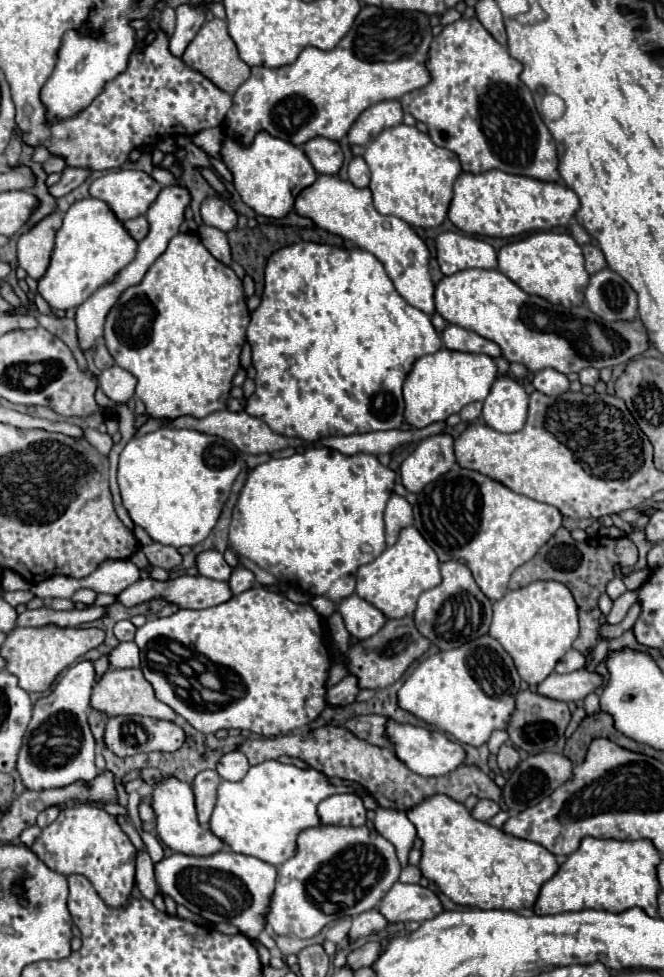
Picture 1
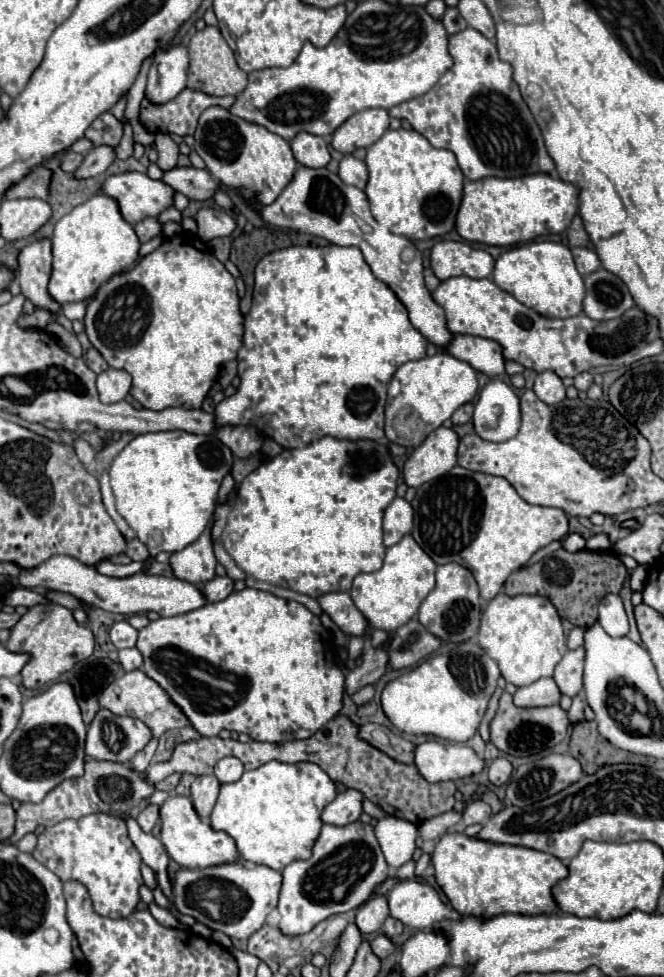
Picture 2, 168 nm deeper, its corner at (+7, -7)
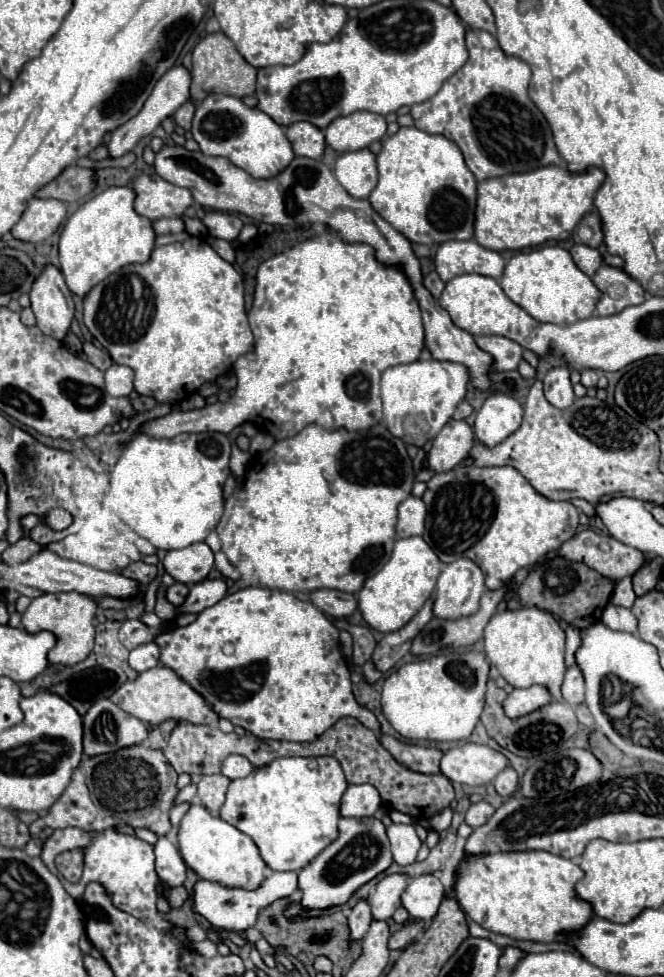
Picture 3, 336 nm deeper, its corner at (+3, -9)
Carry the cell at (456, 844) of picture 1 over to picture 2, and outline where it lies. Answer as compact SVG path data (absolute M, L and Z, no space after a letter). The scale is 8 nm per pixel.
M445 834L441 842L435 846L431 862L435 866L435 878L441 890L447 894L449 902L463 916L475 916L481 920L489 920L501 914L553 914L557 912L555 898L551 888L569 874L569 868L555 858L553 854L523 848L523 846L507 846L493 844L477 838L469 838L465 834Z

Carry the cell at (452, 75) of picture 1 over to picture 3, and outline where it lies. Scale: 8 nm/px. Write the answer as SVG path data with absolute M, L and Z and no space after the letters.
M467 30L465 42L469 50L469 60L465 62L465 66L459 72L455 72L449 80L445 80L441 90L433 98L411 106L411 116L415 120L415 126L427 134L441 134L453 140L461 148L467 168L479 182L505 174L529 172L543 166L563 166L563 160L555 148L553 134L545 116L527 96L531 80L529 66L521 58L505 56L503 50L499 48L499 42L489 32Z

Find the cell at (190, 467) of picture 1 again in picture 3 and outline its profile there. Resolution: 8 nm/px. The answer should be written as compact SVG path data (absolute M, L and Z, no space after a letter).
M219 432L179 434L175 438L151 438L139 434L121 454L111 470L111 490L119 504L121 520L141 538L149 540L157 550L169 552L203 542L223 516L223 484L229 476L231 442Z

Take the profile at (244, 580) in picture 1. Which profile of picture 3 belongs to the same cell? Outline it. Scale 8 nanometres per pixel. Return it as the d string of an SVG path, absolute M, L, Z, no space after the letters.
M203 580L191 586L185 604L179 608L181 612L199 614L209 606L215 606L227 594L225 580Z

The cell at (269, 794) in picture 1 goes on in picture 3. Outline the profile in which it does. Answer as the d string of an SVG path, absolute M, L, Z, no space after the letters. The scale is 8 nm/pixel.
M331 756L319 758L277 758L269 766L255 768L247 778L233 780L227 790L227 800L221 808L221 818L253 838L261 858L271 870L301 870L325 846L337 838L339 800L347 790L347 780L339 762Z

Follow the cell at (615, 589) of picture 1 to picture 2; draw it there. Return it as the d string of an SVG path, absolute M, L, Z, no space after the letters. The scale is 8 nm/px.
M607 594L599 604L599 624L609 636L625 636L629 632L627 614L619 594Z

